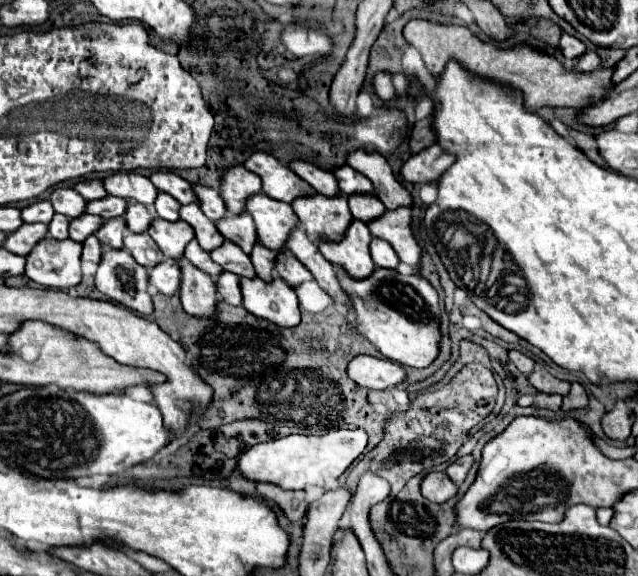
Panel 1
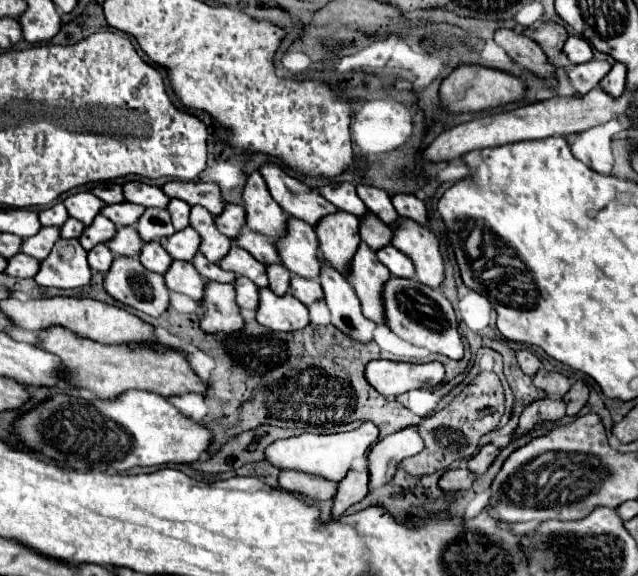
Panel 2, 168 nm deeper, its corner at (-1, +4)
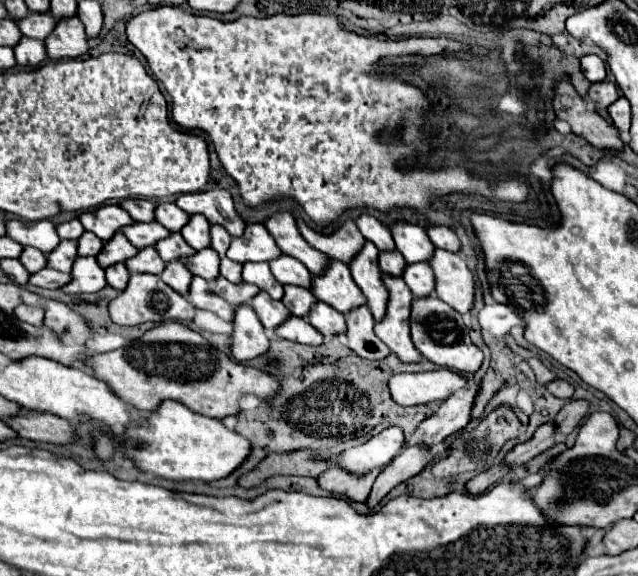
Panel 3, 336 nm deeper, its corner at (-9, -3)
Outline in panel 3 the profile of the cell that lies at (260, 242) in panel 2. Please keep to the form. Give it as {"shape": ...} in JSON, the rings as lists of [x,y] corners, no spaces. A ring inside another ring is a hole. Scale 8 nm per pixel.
{"shape":[[[280,255],[278,259],[274,259],[270,263],[270,269],[272,269],[272,275],[282,285],[296,285],[296,287],[310,289],[312,275],[310,275],[310,271],[306,271],[306,267],[298,259],[292,259],[288,255]]]}

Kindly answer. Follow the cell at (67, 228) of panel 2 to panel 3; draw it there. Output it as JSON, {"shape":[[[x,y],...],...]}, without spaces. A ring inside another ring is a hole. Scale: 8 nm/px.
{"shape":[[[88,231],[78,239],[78,255],[86,257],[86,255],[98,255],[98,251],[104,247],[104,243],[96,237],[90,235]]]}

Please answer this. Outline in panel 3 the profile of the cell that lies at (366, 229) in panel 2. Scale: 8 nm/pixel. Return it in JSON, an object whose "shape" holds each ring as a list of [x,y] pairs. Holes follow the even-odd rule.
{"shape":[[[398,251],[380,253],[380,269],[382,269],[382,273],[402,277],[402,267],[406,267],[406,261],[402,259],[402,255]]]}

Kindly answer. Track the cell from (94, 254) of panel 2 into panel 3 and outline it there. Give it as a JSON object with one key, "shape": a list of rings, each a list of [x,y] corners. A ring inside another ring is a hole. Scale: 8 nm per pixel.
{"shape":[[[116,263],[114,267],[106,269],[106,279],[108,279],[108,285],[112,285],[118,291],[124,291],[130,279],[130,271],[126,271],[124,263]]]}

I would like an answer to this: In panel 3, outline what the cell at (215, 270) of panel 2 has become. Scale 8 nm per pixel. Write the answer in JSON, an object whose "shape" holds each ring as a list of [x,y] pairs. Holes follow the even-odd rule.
{"shape":[[[218,277],[214,283],[212,283],[212,291],[216,295],[220,295],[222,299],[226,299],[232,307],[240,307],[242,303],[250,303],[250,299],[254,295],[258,295],[258,287],[250,285],[250,283],[230,283],[228,279],[222,279]]]}

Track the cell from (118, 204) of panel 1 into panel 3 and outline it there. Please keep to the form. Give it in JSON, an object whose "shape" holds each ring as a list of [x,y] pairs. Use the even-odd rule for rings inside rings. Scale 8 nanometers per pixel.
{"shape":[[[154,221],[154,223],[134,223],[130,227],[124,227],[122,233],[138,249],[154,247],[158,241],[170,237],[170,231],[166,231],[166,227],[162,227],[158,221]]]}

